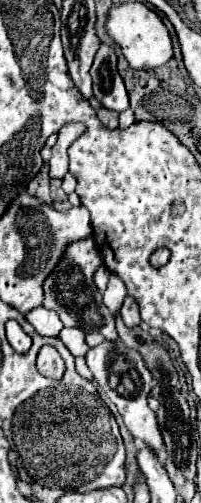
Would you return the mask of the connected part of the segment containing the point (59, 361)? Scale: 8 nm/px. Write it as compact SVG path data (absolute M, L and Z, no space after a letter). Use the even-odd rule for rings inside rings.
M45 346L45 352L37 354L37 370L49 378L61 378L65 372L65 362L53 346Z

